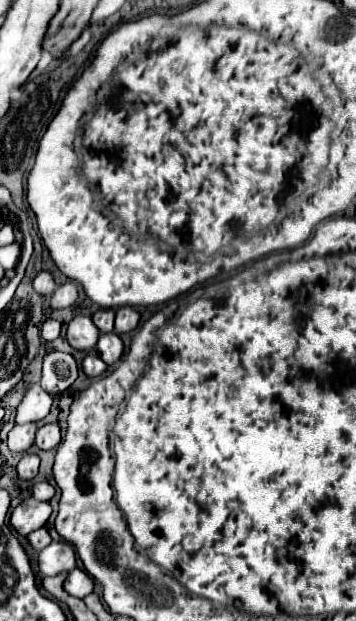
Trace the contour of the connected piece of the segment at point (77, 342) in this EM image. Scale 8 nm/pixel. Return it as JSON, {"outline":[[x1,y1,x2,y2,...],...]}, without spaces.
{"outline":[[74,316,66,330,66,340,76,350,92,350,98,342,100,330,94,326,90,316]]}

